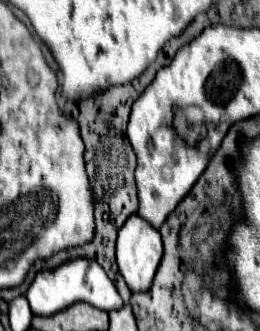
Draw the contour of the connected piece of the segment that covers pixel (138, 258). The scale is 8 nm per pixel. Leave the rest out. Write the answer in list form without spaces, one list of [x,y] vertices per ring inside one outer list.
[[[132,214],[124,226],[120,228],[118,234],[118,242],[116,242],[116,262],[120,268],[122,278],[126,280],[128,288],[132,292],[146,292],[152,286],[156,268],[162,260],[162,240],[160,240],[160,232],[156,228],[152,228],[144,218],[140,218],[138,214]]]

